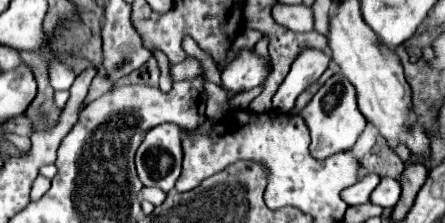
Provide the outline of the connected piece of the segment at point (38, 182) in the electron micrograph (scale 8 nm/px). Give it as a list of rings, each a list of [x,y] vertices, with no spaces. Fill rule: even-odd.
[[[38,176],[34,180],[34,186],[32,186],[32,200],[38,200],[48,188],[50,188],[50,180],[44,178],[44,176]]]

